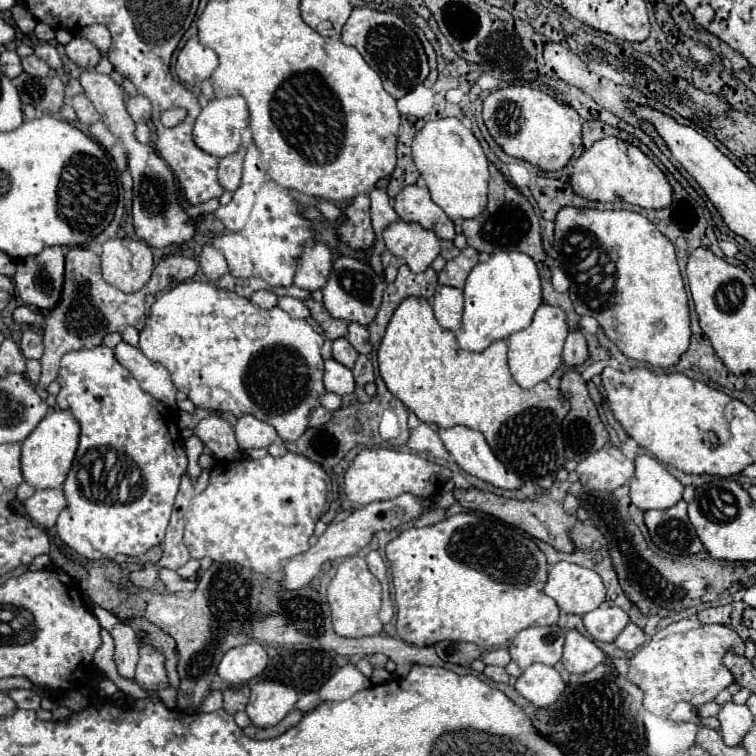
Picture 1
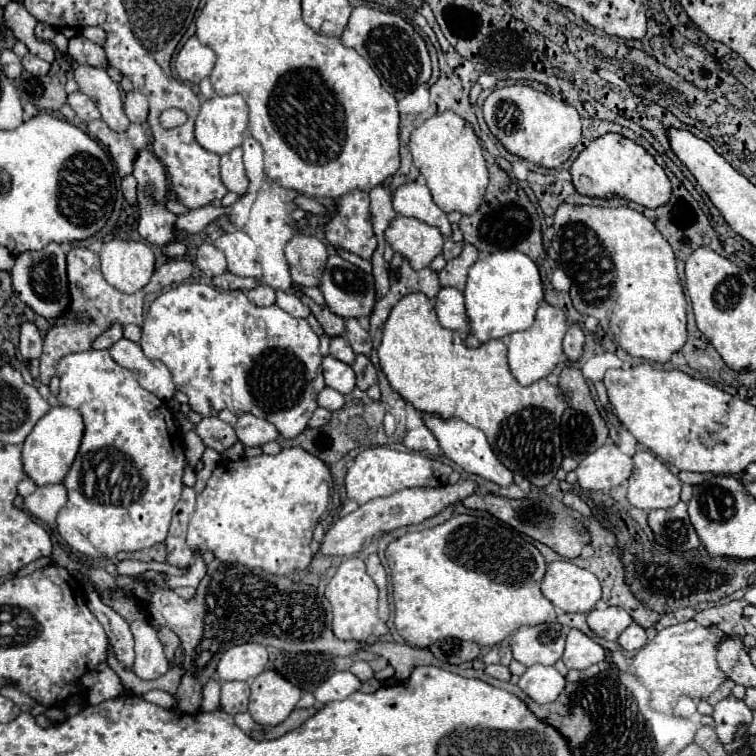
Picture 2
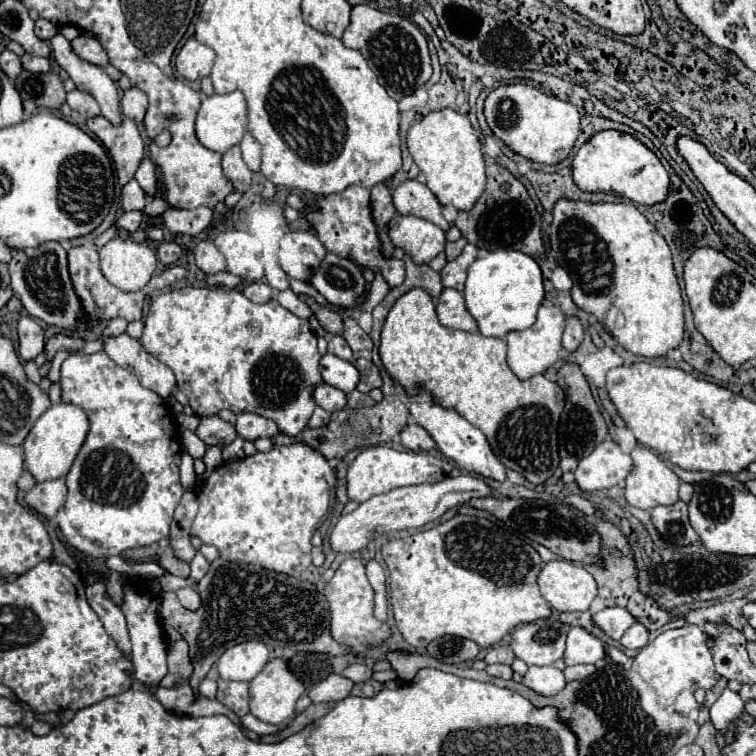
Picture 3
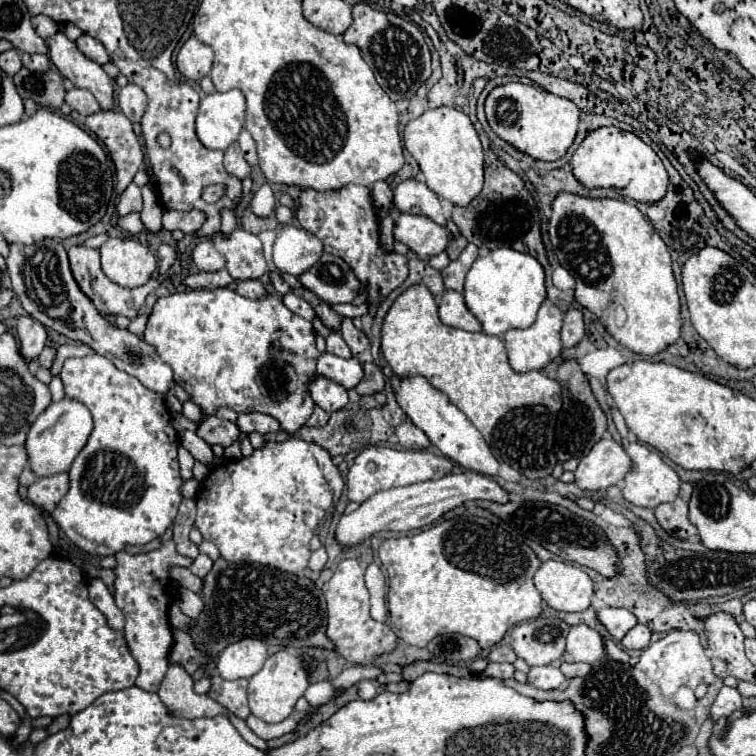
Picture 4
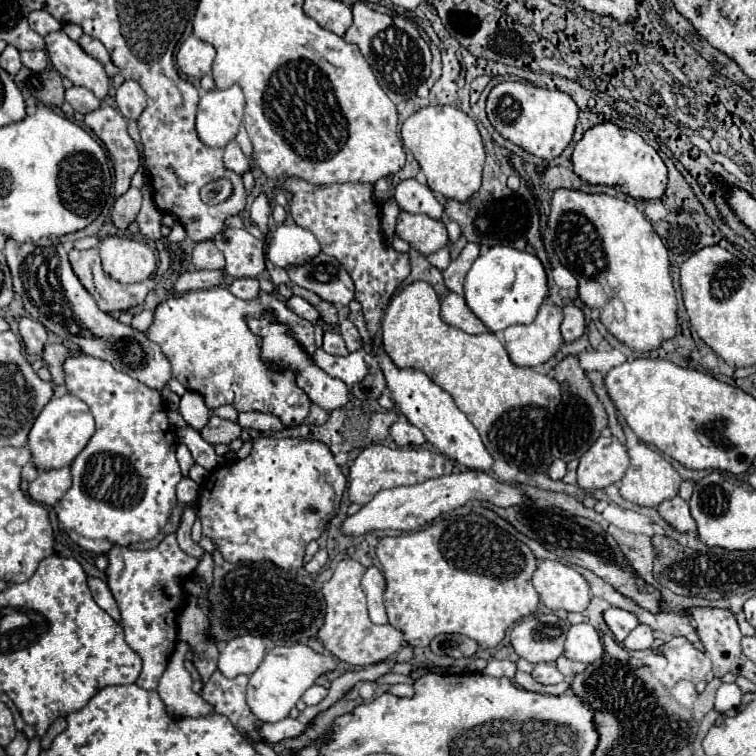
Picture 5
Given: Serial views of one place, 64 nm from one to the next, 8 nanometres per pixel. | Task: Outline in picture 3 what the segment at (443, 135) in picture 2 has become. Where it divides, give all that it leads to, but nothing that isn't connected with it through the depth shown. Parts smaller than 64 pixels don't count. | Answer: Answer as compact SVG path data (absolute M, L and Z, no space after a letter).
M450 108L430 112L420 122L412 124L406 134L406 146L426 176L426 186L442 204L452 204L458 210L468 210L480 198L486 186L482 144L468 120Z

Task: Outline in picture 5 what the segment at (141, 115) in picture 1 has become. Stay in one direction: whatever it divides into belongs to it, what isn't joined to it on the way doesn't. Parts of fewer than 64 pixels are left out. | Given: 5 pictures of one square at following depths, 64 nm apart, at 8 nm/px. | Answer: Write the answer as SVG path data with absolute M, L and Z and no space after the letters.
M124 80L122 86L116 90L116 104L124 118L136 120L142 110L146 108L146 92L134 80Z

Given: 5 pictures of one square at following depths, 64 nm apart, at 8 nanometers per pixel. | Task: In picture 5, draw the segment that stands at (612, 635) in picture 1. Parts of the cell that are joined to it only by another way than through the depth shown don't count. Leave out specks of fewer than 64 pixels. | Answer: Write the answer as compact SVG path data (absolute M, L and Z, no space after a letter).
M610 606L610 608L604 612L604 620L606 620L608 628L612 630L612 634L614 634L614 638L616 638L618 642L622 642L622 640L640 624L638 618L636 618L632 612L622 610L622 608L618 608L618 606Z

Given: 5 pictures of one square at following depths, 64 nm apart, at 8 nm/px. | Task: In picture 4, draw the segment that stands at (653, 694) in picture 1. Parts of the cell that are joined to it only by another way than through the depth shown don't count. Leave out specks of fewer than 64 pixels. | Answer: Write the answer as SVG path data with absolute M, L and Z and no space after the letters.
M672 630L668 632L662 640L650 644L642 656L640 656L640 662L636 664L638 668L642 668L662 690L664 698L672 698L674 692L686 684L690 686L692 690L698 686L698 684L712 684L716 680L716 676L712 674L712 664L710 664L710 658L706 654L706 650L702 648L700 644L700 638L698 634L694 632L682 632L682 630Z

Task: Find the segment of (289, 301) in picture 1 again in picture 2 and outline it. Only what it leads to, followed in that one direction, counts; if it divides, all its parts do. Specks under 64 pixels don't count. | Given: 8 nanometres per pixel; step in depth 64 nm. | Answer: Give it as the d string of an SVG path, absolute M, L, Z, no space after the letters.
M278 290L278 292L276 292L276 304L278 304L282 310L286 310L288 314L296 316L296 318L308 318L308 316L310 316L310 308L308 308L306 304L302 304L300 298L294 296L294 294L290 294L290 292Z

